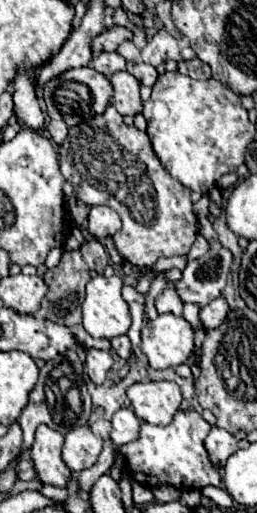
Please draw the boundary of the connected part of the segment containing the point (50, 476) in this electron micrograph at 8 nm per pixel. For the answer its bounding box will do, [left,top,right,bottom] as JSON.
[30,425,72,487]

